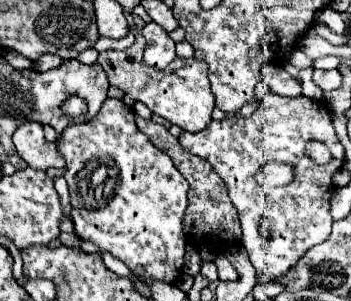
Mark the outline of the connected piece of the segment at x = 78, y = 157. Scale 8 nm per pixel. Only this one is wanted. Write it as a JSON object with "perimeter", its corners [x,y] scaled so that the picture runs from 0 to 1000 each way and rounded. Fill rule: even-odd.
{"perimeter":[[[305,329],[271,395],[197,415],[162,495],[191,535],[185,595],[202,641],[214,774],[345,860],[419,940],[510,940],[533,821],[521,721],[538,608],[499,561],[493,535],[396,435],[379,362],[345,329]],[[282,555],[305,561],[305,588],[288,628],[293,648],[276,661],[259,588]]]}

